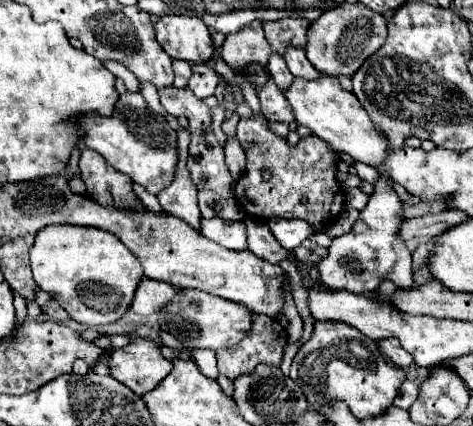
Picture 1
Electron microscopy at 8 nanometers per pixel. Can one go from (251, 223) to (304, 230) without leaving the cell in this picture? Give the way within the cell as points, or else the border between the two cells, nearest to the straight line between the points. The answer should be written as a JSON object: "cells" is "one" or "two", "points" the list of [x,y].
{"cells":"two","points":[[268,221],[269,225],[267,226],[267,228],[270,228],[272,235],[274,235],[274,239],[284,249],[287,249],[287,252],[292,253]]}

